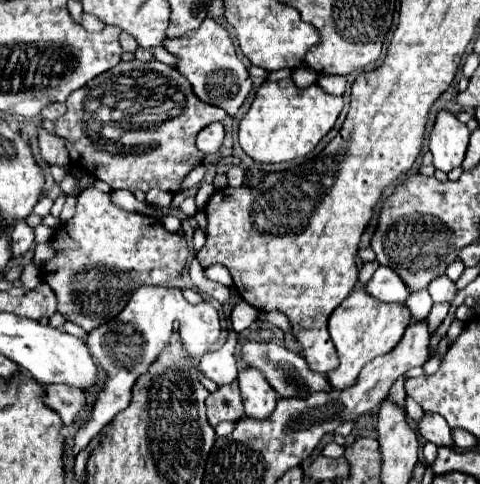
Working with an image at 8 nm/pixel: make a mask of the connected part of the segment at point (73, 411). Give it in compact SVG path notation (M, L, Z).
M47 385L47 407L57 411L67 427L75 425L77 417L85 411L87 401L85 393L79 393L79 389L71 389L69 385Z

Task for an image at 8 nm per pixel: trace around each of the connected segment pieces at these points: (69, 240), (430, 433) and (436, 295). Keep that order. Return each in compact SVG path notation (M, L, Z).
M91 187L79 193L75 217L53 233L51 245L55 247L57 257L51 259L49 265L45 263L41 267L41 279L45 279L57 293L57 311L85 331L91 331L115 317L127 305L133 289L139 285L167 285L169 281L177 279L187 261L187 243L177 233L169 233L159 219L141 213L129 213L113 205L109 193Z
M425 415L423 423L421 423L417 429L419 429L419 433L421 433L427 441L435 443L437 447L449 447L449 449L455 447L451 427L449 427L447 421L445 421L443 417L439 417L439 415Z
M437 277L435 281L431 281L431 289L429 289L429 295L433 297L435 303L451 303L455 299L455 295L459 293L457 285L447 277Z

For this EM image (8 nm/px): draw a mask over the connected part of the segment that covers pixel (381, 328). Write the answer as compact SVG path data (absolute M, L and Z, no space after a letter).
M353 291L329 317L329 335L341 361L337 369L327 373L329 385L333 389L345 389L347 385L351 385L365 363L369 363L377 355L389 353L401 341L409 323L411 323L411 311L405 305L375 301L365 291Z

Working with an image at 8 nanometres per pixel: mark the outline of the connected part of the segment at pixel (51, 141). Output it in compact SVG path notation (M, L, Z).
M39 129L39 147L41 147L41 157L49 165L59 165L59 167L69 167L71 159L65 149L65 141L57 135L49 135L45 129Z

